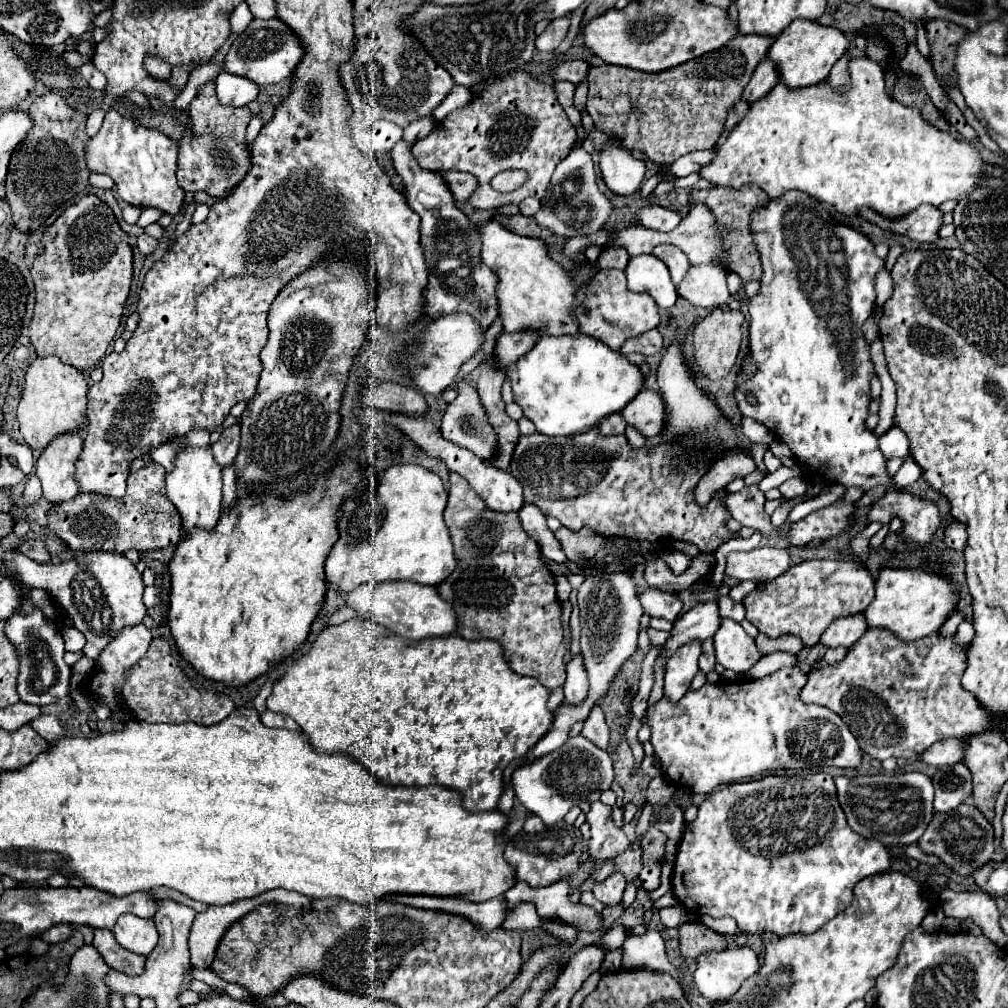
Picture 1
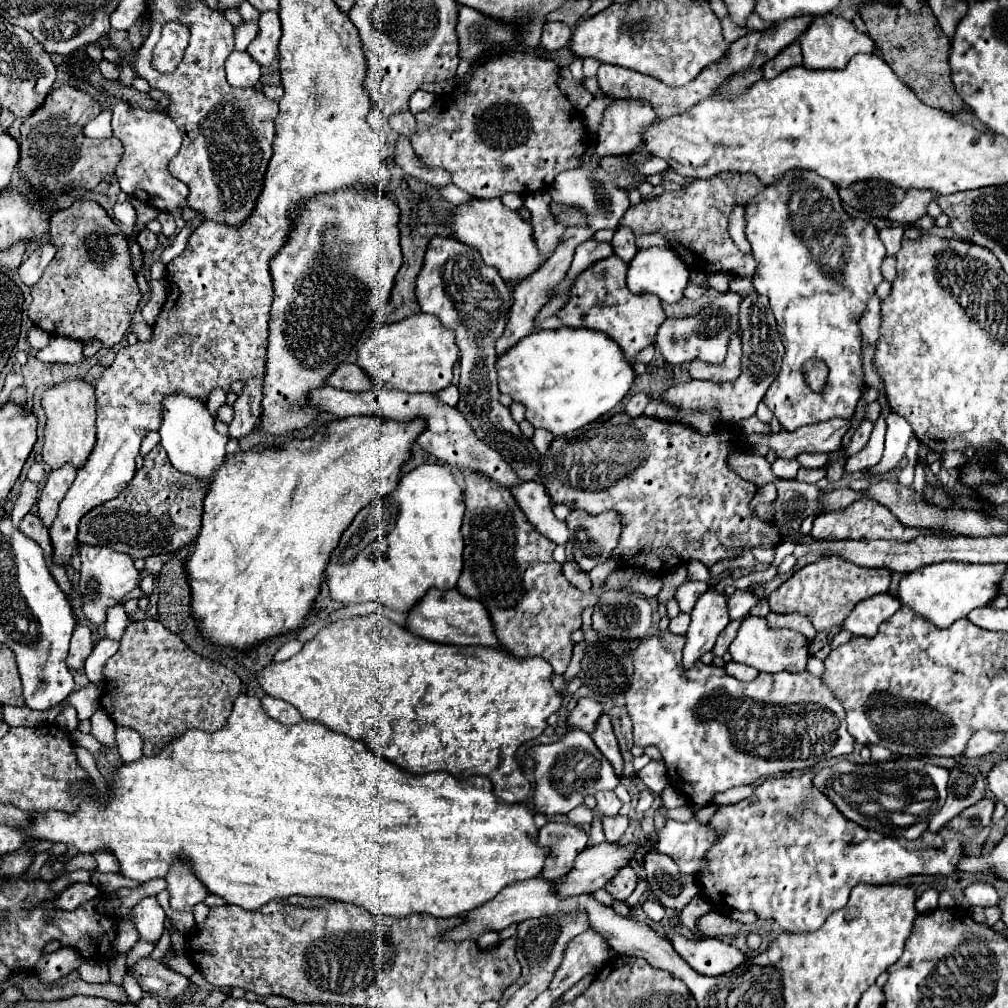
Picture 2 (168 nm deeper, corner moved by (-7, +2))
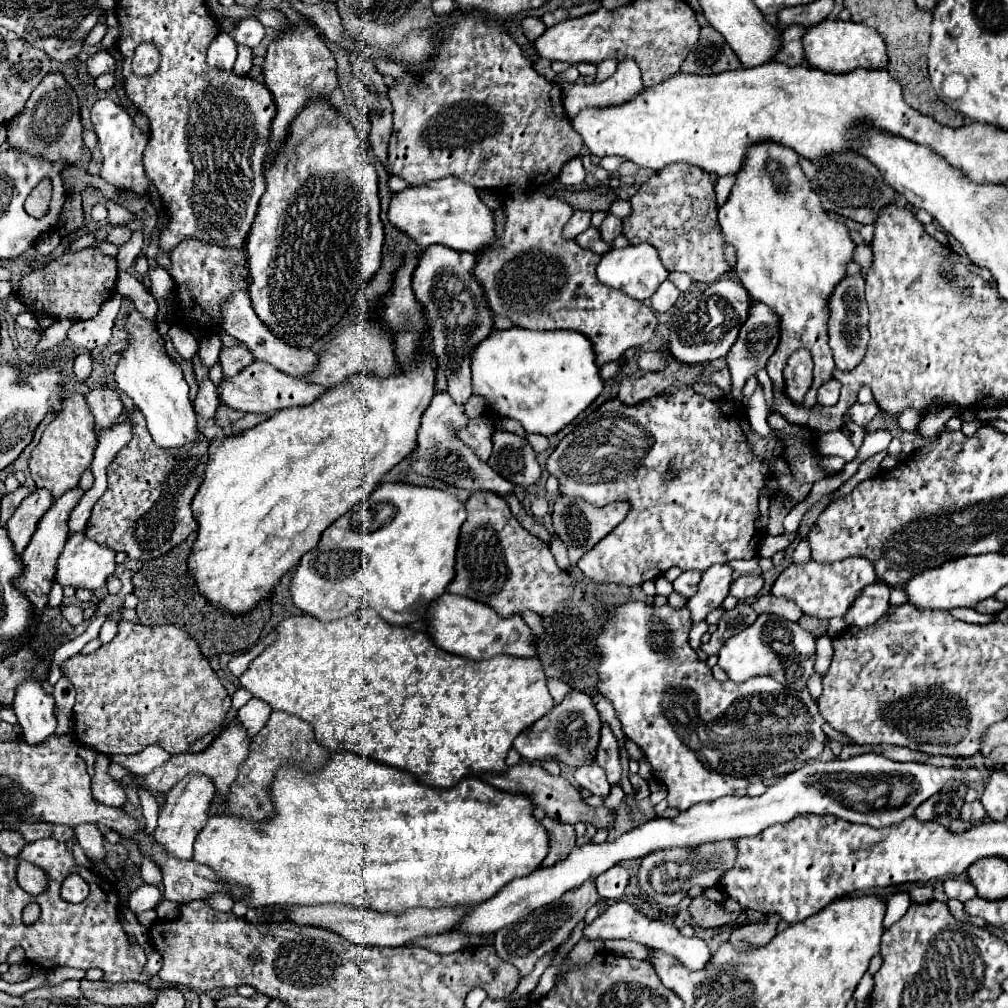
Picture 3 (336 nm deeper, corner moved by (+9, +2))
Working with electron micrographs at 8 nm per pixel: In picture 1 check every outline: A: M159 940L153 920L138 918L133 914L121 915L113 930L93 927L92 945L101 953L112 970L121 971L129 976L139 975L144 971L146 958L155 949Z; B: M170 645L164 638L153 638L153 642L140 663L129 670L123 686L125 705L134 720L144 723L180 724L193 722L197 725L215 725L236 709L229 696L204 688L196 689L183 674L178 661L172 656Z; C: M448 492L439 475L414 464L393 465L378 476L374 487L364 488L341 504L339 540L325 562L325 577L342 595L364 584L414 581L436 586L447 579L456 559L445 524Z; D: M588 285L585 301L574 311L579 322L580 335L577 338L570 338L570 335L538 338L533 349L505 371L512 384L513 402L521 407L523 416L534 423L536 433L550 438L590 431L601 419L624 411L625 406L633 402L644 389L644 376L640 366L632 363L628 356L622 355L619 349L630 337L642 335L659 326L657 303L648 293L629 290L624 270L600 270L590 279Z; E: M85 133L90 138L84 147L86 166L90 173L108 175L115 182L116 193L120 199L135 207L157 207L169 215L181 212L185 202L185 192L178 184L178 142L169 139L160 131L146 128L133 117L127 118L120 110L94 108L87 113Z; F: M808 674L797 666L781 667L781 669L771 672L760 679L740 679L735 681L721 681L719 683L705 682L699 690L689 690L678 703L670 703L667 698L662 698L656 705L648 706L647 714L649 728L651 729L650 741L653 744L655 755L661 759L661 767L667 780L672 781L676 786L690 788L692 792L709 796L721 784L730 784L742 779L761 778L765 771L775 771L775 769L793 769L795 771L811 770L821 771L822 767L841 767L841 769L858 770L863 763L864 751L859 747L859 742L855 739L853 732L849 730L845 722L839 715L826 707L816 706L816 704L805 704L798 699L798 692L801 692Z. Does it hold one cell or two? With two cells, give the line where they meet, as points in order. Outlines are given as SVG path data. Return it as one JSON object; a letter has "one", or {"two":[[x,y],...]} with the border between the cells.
{"A":{"two":[[112,930],[114,938],[125,949],[141,954],[145,958]]},"B":"one","C":"one","D":{"two":[[580,333],[583,332],[593,336],[618,351]]},"E":{"two":[[106,109],[104,119],[90,138]]},"F":"one"}

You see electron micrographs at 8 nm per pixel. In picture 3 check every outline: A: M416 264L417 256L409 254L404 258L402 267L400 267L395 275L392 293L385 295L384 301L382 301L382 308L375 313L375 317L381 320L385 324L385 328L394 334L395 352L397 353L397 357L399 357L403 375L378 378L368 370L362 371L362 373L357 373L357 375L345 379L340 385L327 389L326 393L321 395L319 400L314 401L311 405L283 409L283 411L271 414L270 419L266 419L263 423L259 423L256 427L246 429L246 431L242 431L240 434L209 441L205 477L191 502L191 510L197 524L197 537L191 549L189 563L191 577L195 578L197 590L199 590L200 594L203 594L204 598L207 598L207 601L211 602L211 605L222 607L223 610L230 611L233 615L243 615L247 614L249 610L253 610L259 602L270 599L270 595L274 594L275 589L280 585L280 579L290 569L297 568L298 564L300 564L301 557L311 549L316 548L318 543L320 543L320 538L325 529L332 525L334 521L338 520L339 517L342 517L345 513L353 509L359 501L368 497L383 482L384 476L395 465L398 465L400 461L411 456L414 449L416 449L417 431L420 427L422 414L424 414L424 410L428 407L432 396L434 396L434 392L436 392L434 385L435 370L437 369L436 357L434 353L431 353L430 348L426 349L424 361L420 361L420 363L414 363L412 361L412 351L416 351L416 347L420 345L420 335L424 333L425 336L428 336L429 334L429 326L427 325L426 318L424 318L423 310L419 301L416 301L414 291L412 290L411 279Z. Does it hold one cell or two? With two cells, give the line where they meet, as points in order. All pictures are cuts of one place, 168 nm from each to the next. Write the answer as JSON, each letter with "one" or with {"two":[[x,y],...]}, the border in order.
{"A":"one"}

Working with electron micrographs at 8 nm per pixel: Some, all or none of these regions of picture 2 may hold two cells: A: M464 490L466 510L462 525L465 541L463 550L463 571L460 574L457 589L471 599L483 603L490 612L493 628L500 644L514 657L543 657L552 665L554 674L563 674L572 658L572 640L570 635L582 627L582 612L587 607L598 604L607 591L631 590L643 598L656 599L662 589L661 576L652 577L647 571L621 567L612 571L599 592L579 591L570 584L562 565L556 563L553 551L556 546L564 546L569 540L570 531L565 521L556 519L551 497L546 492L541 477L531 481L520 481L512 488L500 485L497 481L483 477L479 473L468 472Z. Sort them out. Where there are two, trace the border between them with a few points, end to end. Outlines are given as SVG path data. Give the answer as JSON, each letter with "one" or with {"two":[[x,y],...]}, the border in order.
{"A":{"two":[[510,488],[509,491],[523,515],[537,530],[557,545]]}}

